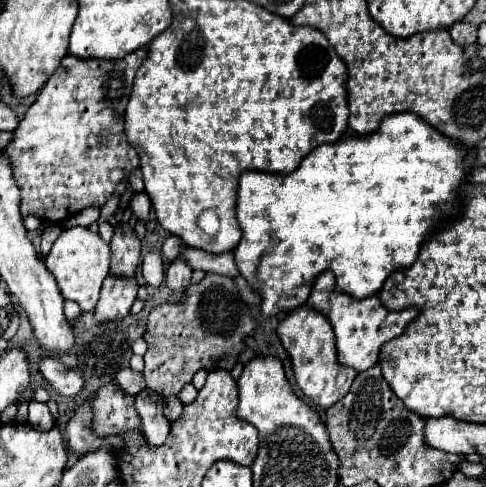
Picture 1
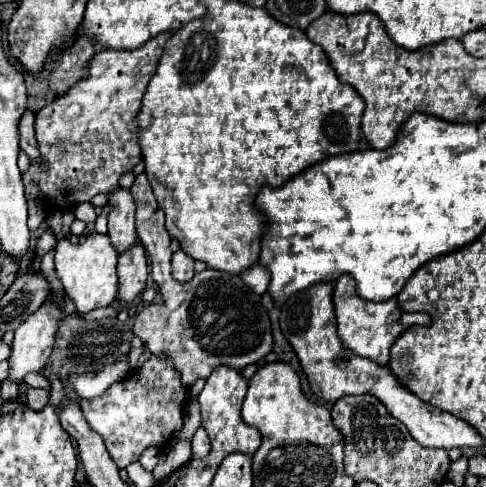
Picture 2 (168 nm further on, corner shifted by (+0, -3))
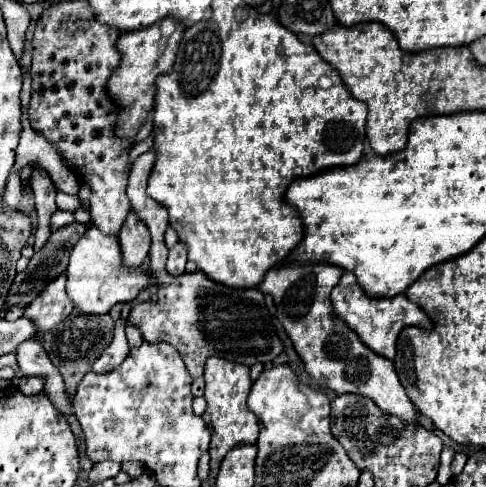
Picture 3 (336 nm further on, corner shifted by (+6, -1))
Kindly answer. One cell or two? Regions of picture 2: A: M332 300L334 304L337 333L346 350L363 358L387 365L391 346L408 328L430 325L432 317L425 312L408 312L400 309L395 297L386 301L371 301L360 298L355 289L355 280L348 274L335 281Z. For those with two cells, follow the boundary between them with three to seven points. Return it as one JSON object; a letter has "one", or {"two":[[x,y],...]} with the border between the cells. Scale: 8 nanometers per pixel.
{"A":"one"}

